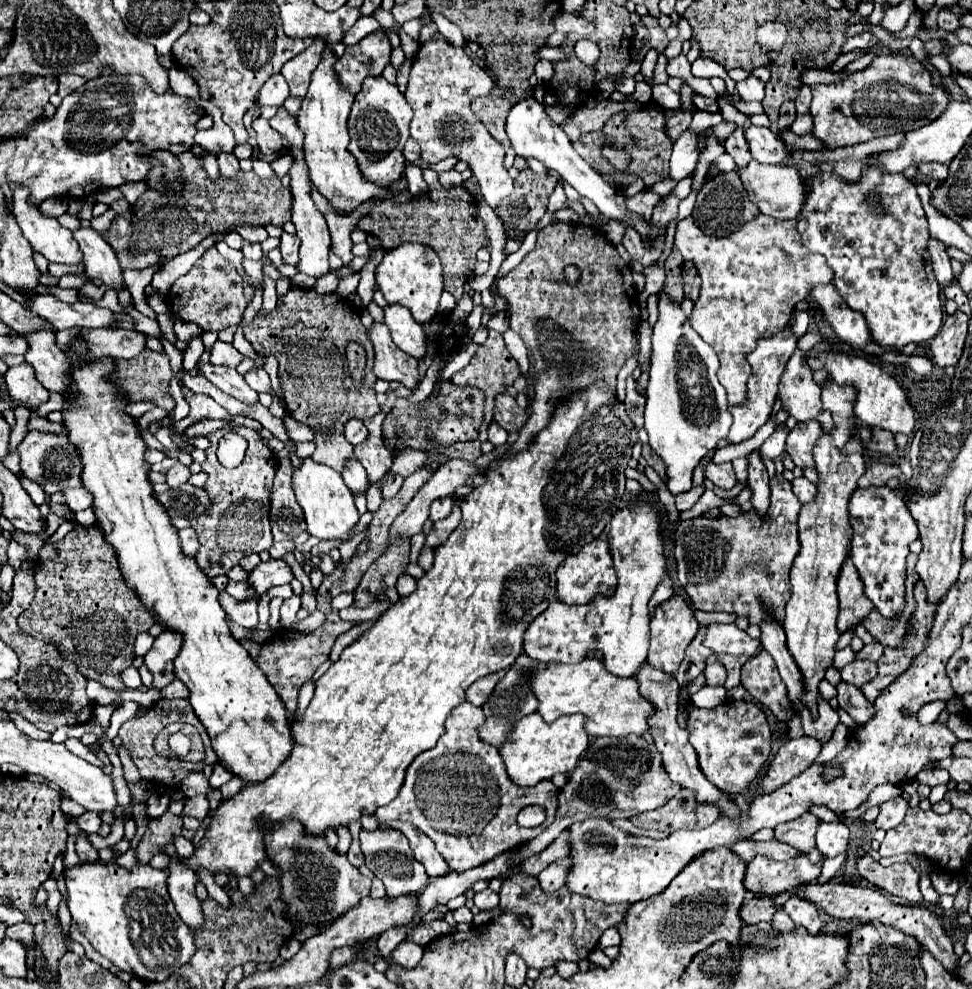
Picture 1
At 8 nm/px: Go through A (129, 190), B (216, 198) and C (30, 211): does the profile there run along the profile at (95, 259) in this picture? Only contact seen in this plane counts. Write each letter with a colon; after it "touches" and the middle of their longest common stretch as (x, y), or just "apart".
A: apart
B: touches (114, 253)
C: touches (78, 245)

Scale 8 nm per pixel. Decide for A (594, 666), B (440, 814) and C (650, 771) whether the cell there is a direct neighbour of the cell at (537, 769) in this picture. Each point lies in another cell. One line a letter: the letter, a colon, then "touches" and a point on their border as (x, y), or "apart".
A: touches (565, 715)
B: touches (511, 779)
C: touches (581, 757)

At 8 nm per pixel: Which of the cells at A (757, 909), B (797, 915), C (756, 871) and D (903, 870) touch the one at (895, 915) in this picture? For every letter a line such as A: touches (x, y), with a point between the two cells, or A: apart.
A: touches (772, 902)
B: touches (801, 898)
C: touches (792, 888)
D: touches (879, 889)

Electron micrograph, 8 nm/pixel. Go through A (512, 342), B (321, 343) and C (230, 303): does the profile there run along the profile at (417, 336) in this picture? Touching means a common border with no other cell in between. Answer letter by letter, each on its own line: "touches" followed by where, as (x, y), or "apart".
A: apart
B: apart
C: apart

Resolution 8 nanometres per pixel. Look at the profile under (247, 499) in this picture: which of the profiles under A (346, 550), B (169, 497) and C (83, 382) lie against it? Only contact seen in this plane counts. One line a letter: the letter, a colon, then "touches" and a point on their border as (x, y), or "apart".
A: apart
B: touches (208, 506)
C: touches (200, 568)

